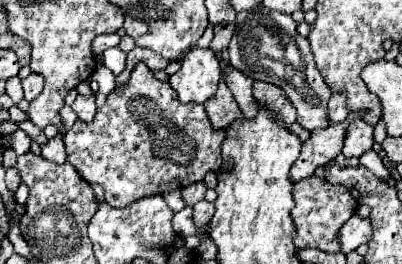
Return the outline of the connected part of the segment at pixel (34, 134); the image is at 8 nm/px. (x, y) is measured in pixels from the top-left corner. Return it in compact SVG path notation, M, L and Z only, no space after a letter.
M24 121L24 123L20 123L18 125L32 141L36 141L38 145L46 145L48 143L48 139L46 139L46 135L44 135L44 131L40 129L40 127L36 127L34 123L30 123L30 121Z

